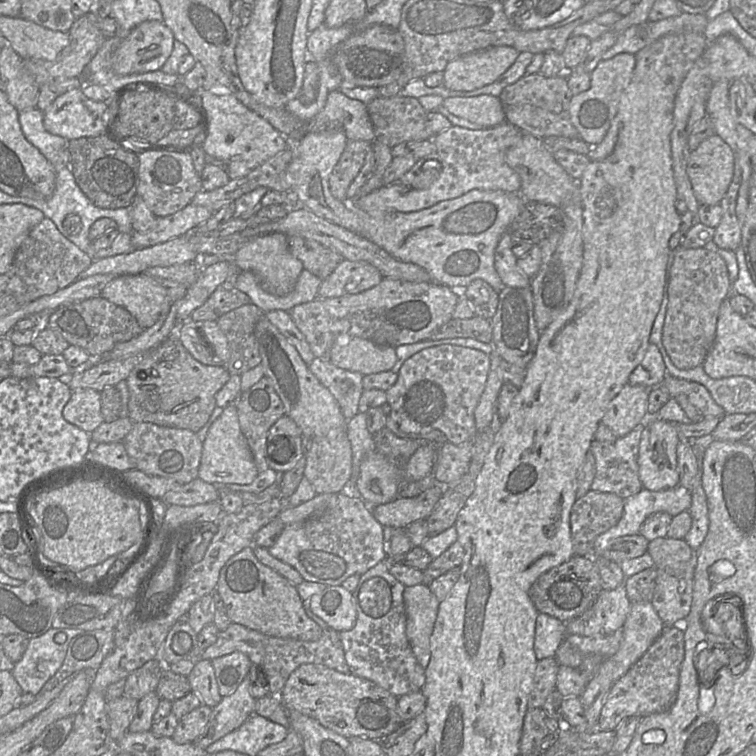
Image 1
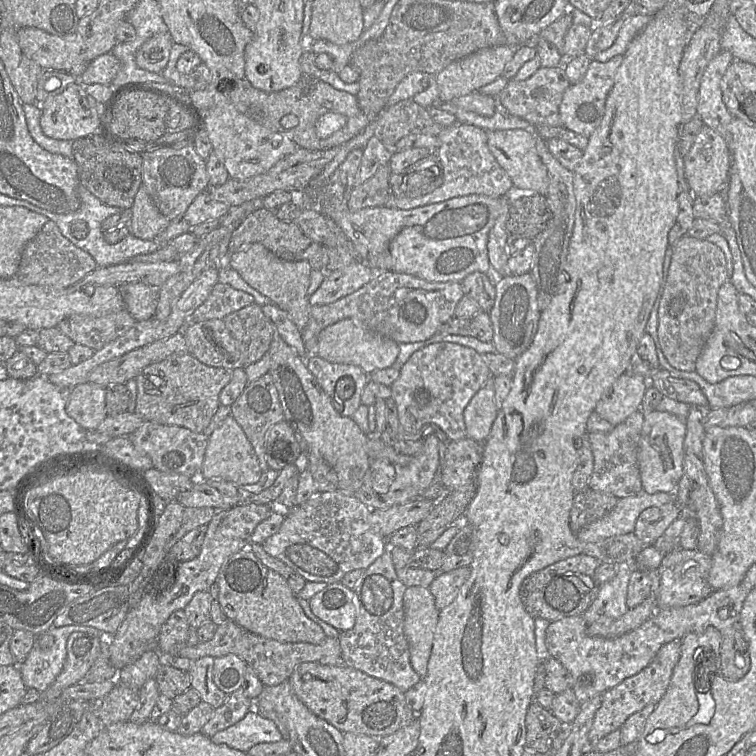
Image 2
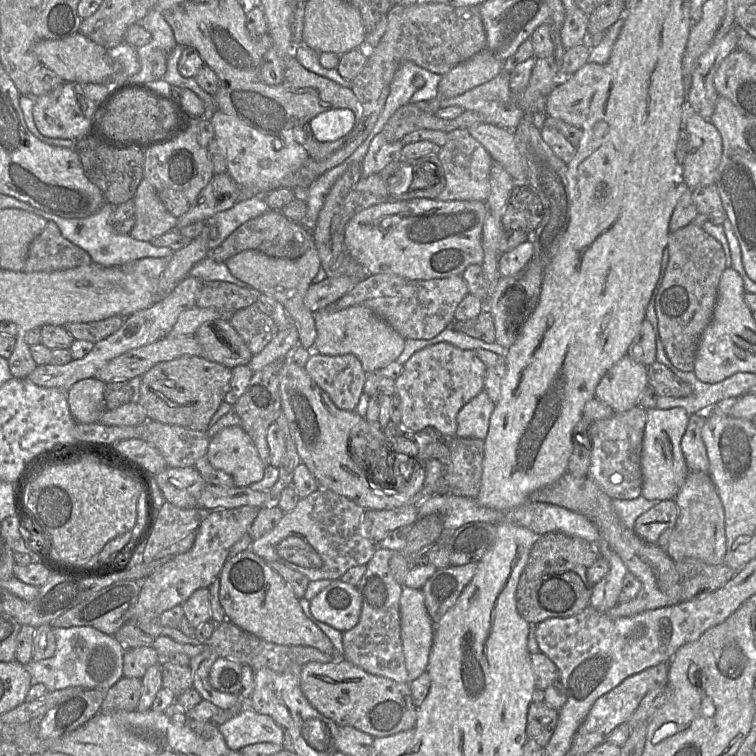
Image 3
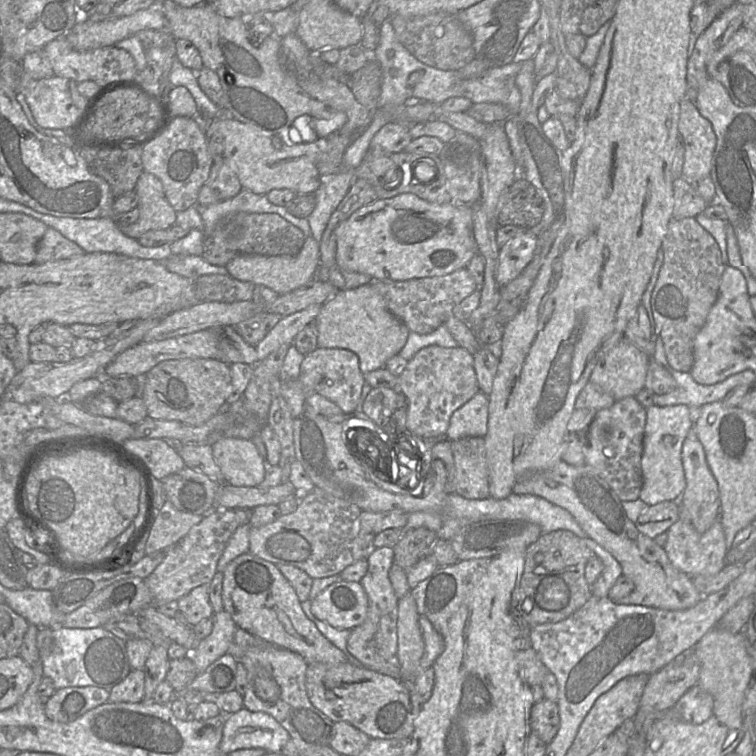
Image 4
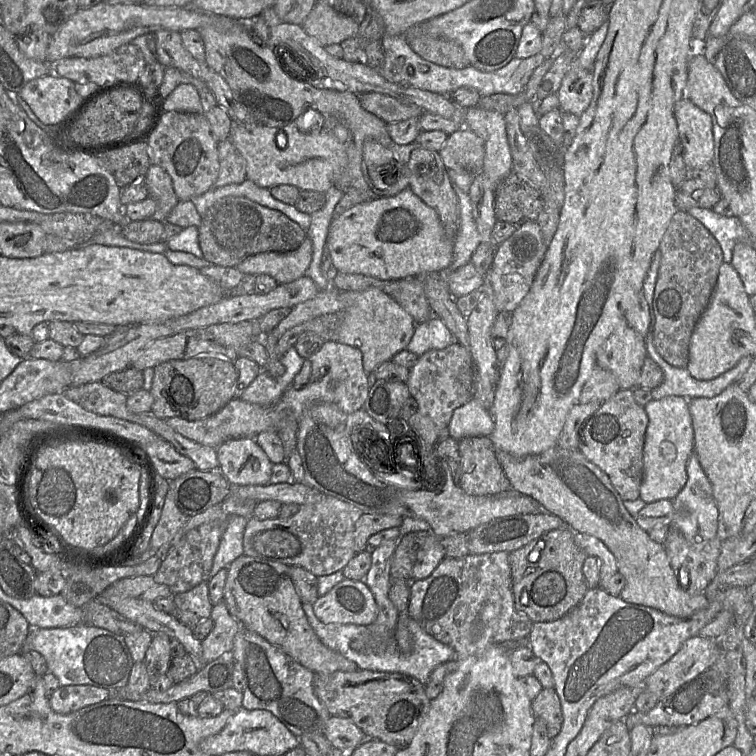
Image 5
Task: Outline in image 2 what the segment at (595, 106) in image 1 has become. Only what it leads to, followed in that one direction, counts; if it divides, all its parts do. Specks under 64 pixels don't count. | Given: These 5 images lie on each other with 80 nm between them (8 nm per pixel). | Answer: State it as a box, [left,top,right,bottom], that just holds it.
[559,55,623,138]

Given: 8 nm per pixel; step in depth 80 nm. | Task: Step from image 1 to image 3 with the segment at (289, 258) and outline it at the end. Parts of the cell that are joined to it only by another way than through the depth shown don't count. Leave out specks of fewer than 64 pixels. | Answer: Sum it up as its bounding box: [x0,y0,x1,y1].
[225,247,321,350]

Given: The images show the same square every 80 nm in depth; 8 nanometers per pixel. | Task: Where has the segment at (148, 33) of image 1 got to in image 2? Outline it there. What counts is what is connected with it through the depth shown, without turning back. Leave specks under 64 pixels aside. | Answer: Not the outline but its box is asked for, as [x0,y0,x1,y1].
[136,32,173,73]

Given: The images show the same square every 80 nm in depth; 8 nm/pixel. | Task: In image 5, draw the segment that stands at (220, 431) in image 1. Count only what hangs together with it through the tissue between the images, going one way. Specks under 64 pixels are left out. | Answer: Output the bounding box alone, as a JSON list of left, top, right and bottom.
[216,438,273,486]

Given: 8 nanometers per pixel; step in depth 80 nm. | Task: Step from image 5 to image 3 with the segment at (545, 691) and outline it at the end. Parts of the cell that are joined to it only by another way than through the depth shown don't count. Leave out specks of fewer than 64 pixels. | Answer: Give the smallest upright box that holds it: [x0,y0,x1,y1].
[527,702,559,748]

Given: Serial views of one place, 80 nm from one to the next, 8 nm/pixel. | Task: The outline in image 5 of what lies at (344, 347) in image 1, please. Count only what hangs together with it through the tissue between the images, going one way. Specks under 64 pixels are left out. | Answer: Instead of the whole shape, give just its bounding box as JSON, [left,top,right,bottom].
[337,288,416,374]

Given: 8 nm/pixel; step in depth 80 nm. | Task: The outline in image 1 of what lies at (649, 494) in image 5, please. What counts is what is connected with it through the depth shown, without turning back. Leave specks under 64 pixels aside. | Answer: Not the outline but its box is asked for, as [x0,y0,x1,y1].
[637,416,680,491]

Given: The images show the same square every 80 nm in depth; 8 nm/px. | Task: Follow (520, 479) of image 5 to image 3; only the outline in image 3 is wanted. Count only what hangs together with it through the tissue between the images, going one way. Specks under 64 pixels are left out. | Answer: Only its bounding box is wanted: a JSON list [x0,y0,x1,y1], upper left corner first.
[529,472,683,617]

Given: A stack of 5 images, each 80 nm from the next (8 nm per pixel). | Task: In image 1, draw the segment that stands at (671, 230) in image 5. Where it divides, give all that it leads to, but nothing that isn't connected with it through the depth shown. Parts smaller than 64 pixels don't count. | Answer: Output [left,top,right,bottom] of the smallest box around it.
[662,247,731,370]

